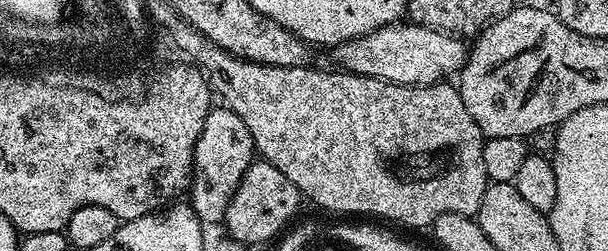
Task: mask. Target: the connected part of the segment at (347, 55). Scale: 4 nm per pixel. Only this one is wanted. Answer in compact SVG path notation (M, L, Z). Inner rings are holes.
M396 23L383 25L377 31L369 31L369 35L354 37L348 41L338 42L334 46L335 61L340 70L355 73L358 77L376 77L379 81L387 81L390 85L437 85L450 75L458 74L467 62L468 46L460 38L442 33L440 29L426 29L414 23Z

